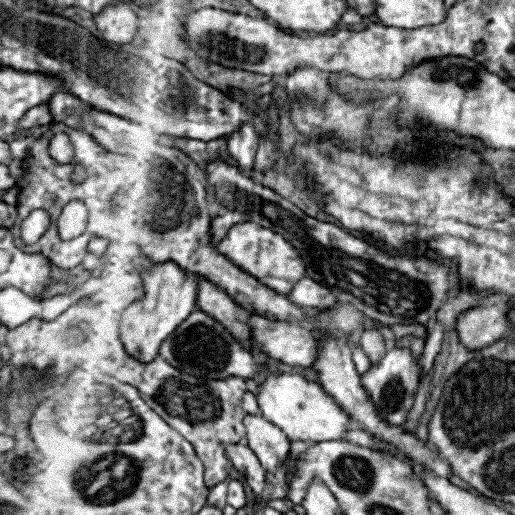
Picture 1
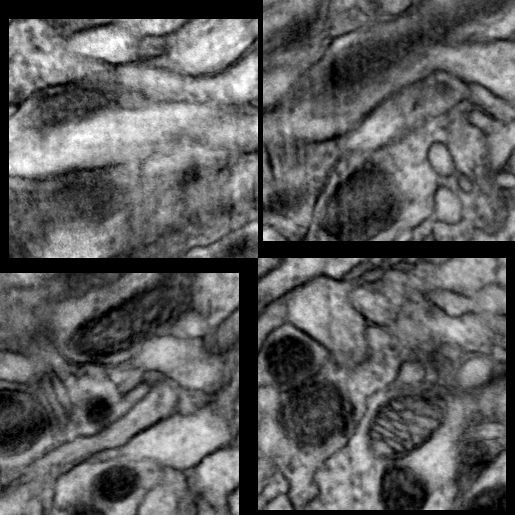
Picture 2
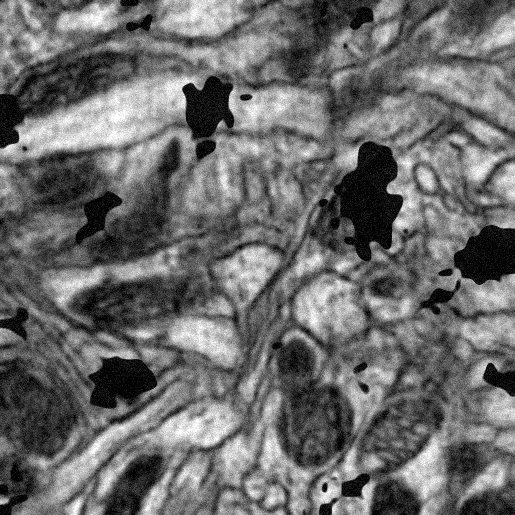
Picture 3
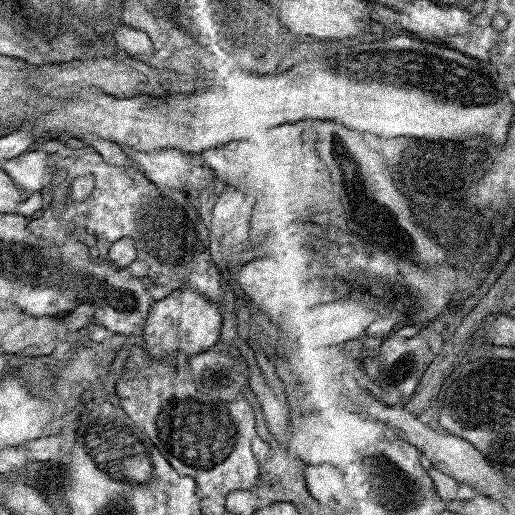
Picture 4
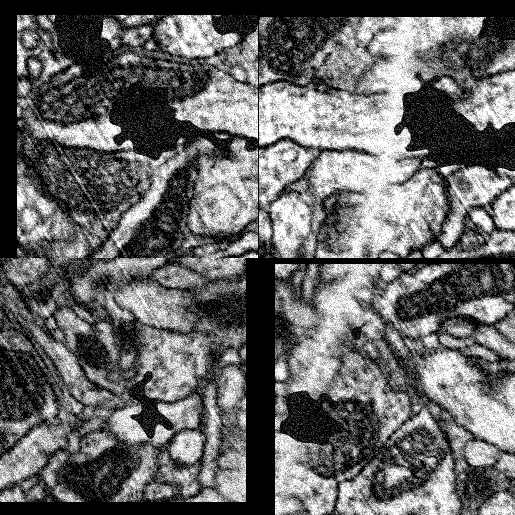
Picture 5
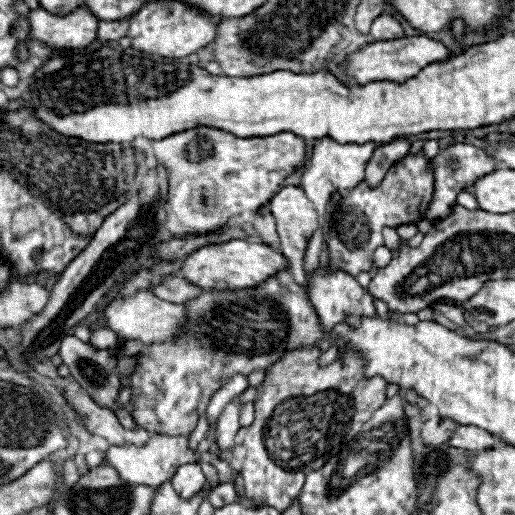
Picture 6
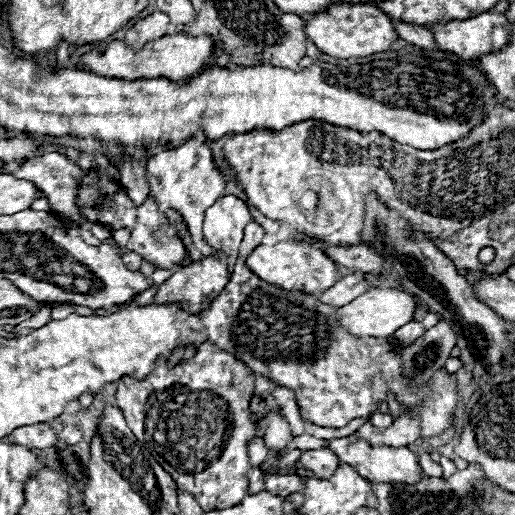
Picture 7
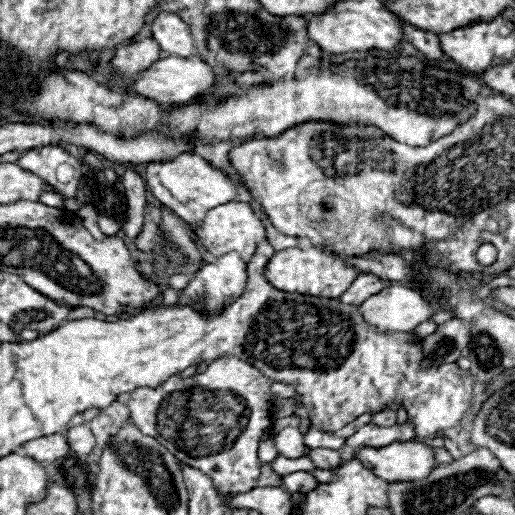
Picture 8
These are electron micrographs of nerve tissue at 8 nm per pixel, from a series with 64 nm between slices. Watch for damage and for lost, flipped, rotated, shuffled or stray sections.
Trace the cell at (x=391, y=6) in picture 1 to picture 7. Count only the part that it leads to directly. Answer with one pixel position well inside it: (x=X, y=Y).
(x=489, y=33)

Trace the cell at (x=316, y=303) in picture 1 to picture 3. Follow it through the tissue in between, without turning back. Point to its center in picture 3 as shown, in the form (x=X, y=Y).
(x=215, y=304)

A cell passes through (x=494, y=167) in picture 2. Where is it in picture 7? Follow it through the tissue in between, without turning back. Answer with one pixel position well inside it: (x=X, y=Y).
(x=52, y=173)

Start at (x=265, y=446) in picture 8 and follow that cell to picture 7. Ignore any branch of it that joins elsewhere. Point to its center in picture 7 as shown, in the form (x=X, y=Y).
(x=258, y=454)

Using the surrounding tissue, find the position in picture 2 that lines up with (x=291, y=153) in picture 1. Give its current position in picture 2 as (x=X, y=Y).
(x=234, y=179)

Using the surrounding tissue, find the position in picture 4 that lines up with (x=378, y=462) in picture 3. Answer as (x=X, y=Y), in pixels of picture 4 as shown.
(x=131, y=469)

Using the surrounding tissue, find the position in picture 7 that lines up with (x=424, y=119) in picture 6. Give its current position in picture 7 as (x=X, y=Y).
(x=91, y=127)

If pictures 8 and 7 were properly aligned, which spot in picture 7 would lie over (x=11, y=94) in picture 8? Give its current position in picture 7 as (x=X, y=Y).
(x=15, y=105)

